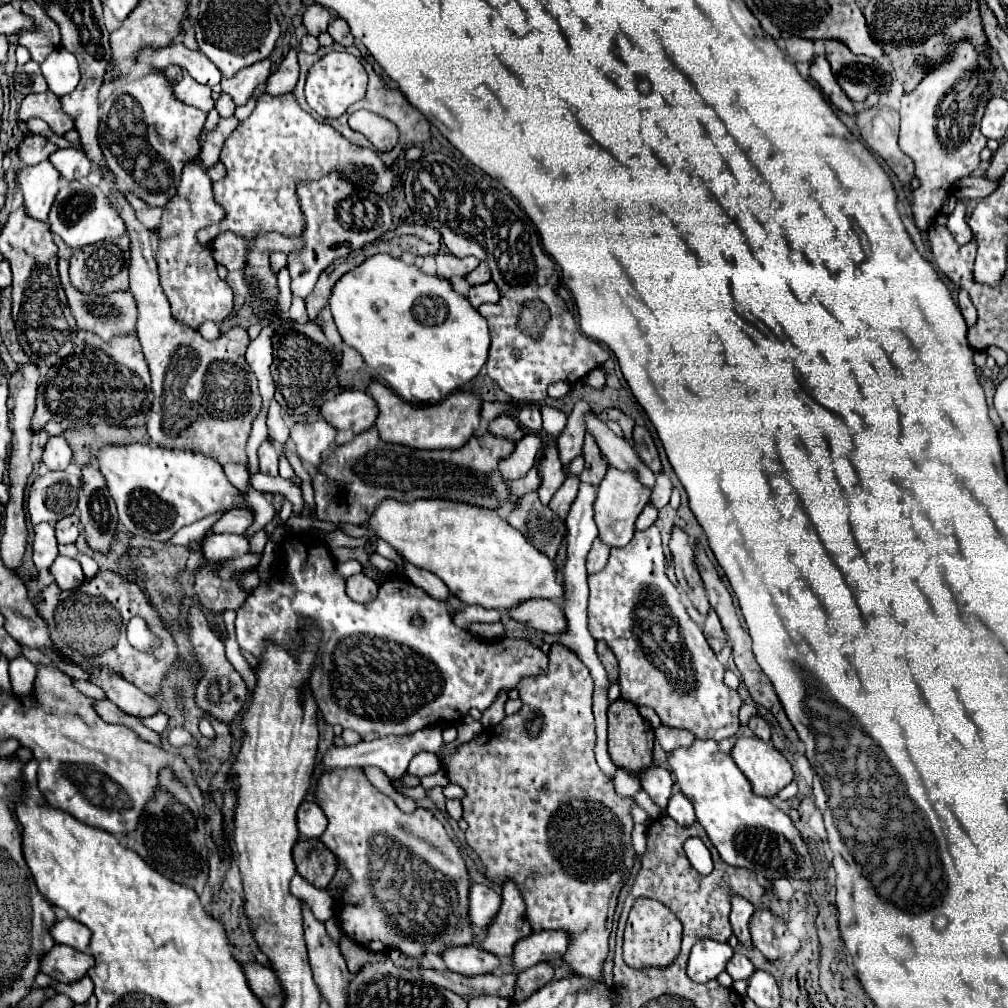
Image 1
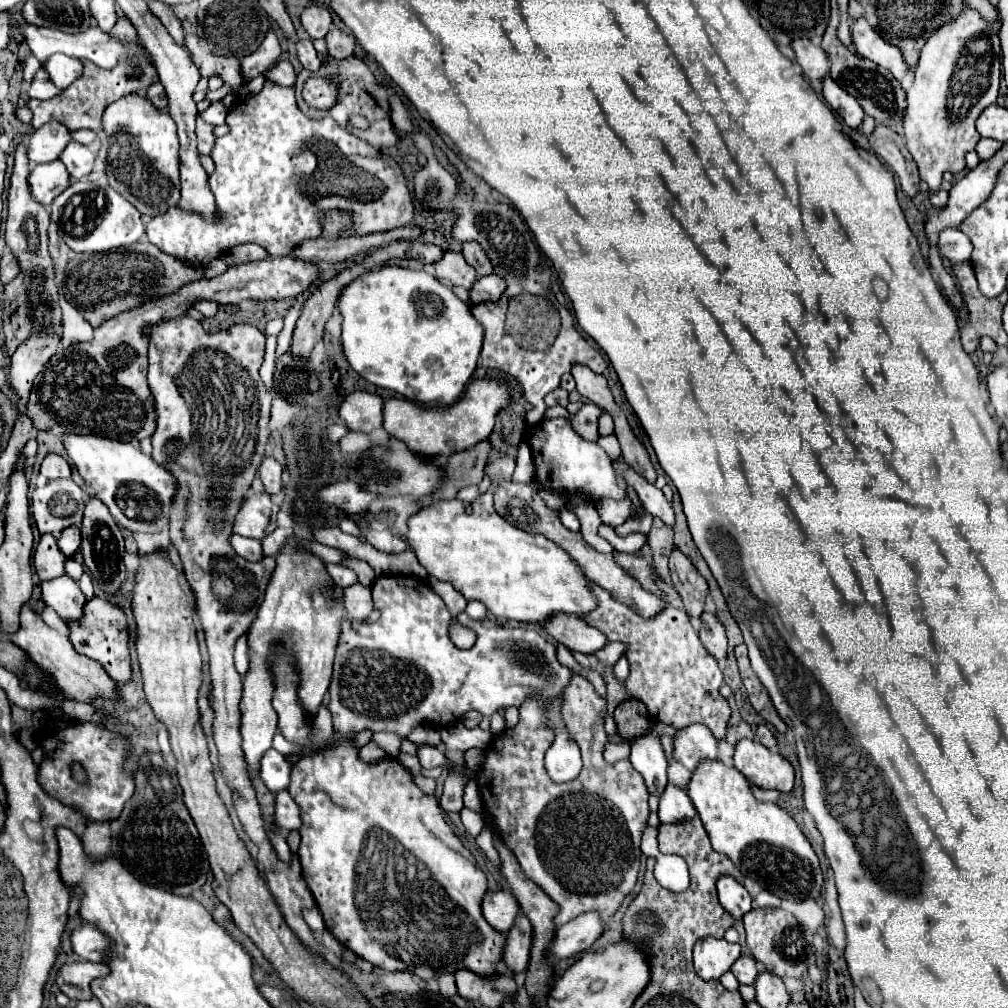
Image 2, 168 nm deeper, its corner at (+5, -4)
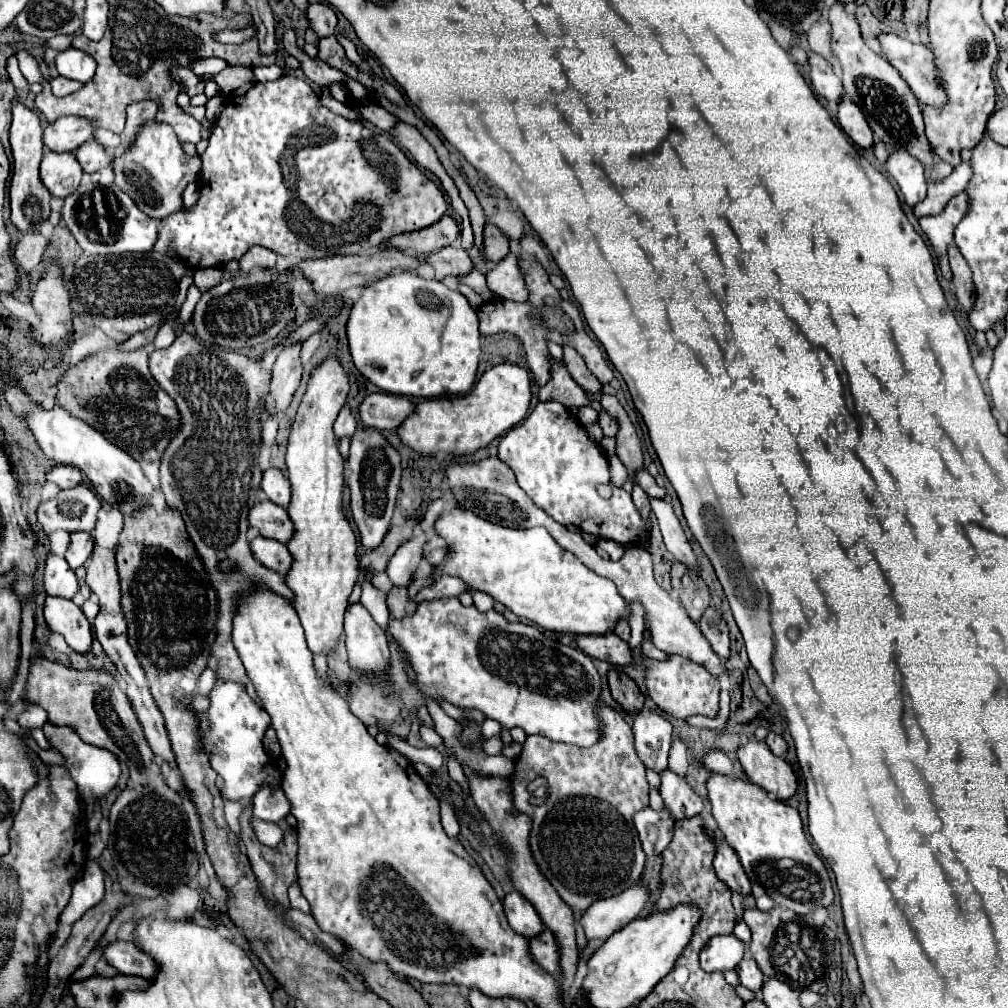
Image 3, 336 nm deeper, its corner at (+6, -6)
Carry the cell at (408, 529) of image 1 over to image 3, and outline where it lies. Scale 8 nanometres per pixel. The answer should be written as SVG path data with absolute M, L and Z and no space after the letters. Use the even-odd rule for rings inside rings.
M455 508L451 514L437 518L435 530L451 548L447 560L437 568L439 576L447 572L463 578L471 588L491 594L517 616L529 618L545 630L575 634L579 648L591 658L605 660L613 666L629 666L633 662L629 644L617 634L609 634L627 616L627 602L611 580L595 574L579 558L563 550L545 528L511 530Z

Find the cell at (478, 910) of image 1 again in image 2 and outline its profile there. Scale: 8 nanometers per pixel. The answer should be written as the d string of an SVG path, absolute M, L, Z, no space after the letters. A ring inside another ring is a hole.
M486 892L482 900L482 916L496 932L508 932L520 906L510 892Z

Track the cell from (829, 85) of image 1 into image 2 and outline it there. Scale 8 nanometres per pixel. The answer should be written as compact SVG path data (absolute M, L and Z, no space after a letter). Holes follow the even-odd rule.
M824 76L824 80L822 80L822 94L824 94L826 102L830 104L830 108L832 108L850 128L860 128L862 118L864 118L862 106L860 106L850 94L846 94L836 82L832 82L828 76Z

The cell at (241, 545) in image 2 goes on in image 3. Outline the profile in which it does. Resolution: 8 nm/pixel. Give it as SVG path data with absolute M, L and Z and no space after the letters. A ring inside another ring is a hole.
M257 536L251 542L251 552L265 568L275 570L277 574L285 574L291 568L291 552L287 550L287 544Z

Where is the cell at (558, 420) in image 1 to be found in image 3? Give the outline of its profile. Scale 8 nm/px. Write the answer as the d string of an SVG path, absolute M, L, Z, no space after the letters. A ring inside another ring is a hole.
M589 406L579 408L578 418L583 425L598 422L598 413Z

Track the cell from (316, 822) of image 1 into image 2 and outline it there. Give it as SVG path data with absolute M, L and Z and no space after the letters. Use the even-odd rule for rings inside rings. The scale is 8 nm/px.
M284 790L284 792L278 792L276 794L276 824L284 830L300 830L300 824L302 824L302 818L300 818L300 808L298 804L290 798L290 794Z

